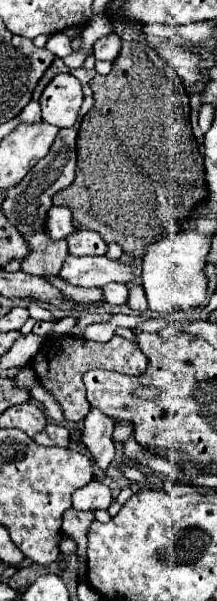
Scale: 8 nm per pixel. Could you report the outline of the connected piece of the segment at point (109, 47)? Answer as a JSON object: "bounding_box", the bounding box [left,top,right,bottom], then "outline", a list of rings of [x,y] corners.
{"bounding_box":[94,34,122,62],"outline":[[[108,34],[108,36],[100,38],[100,40],[96,40],[94,42],[94,56],[96,56],[96,60],[114,62],[118,52],[120,52],[120,48],[122,48],[120,44],[122,44],[122,40],[120,40],[118,34]]]}

